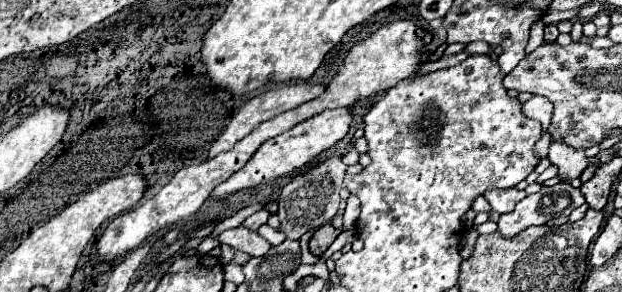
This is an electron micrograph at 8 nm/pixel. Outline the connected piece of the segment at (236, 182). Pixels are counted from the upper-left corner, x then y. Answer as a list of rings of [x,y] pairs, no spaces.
[[[325,109],[319,115],[297,123],[291,131],[285,131],[269,141],[265,141],[255,155],[245,163],[245,167],[241,167],[237,173],[233,173],[227,181],[223,181],[221,185],[217,185],[211,193],[211,197],[215,199],[223,199],[231,193],[237,193],[241,189],[247,187],[257,187],[261,183],[269,183],[281,175],[287,175],[303,165],[307,165],[315,155],[319,155],[321,151],[333,147],[339,139],[345,137],[345,133],[349,131],[349,123],[351,123],[351,113],[349,109]]]

